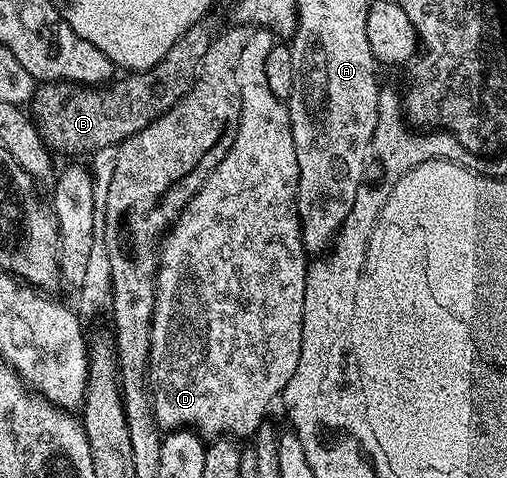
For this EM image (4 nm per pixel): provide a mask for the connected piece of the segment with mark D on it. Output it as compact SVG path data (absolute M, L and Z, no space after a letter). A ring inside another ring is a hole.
M254 29L248 44L240 55L240 64L236 67L236 79L240 79L240 123L232 147L224 159L212 171L212 175L200 187L197 195L182 208L173 225L166 230L158 251L158 276L154 278L156 299L152 315L150 332L150 362L146 379L150 387L154 418L158 428L163 431L185 429L194 430L203 439L217 439L229 435L234 439L253 438L255 431L267 420L266 408L273 401L279 400L288 379L300 363L302 350L302 320L304 319L304 295L306 294L306 270L308 254L302 245L302 228L298 222L298 164L296 163L296 143L292 143L292 123L290 111L285 100L277 98L268 87L267 56L275 47L276 37L269 29Z

